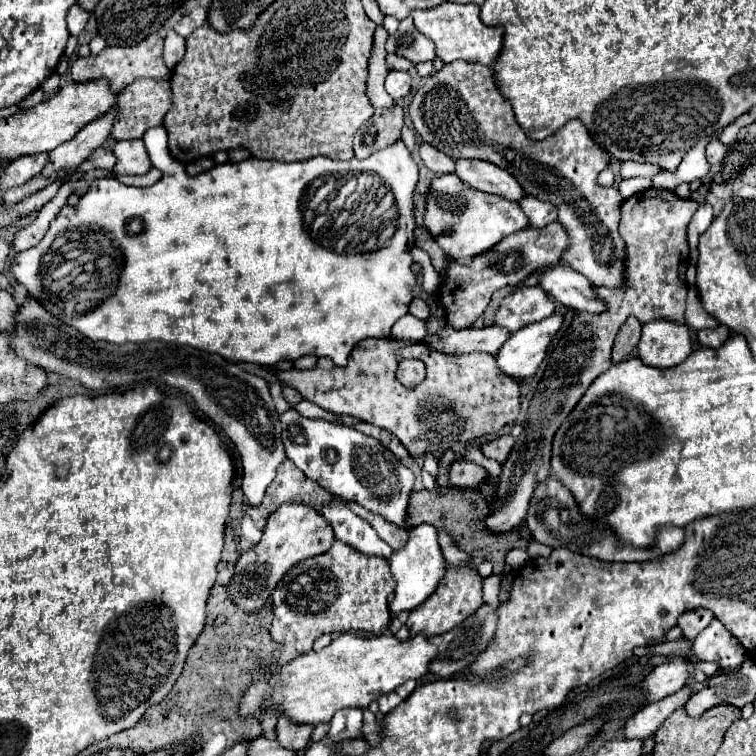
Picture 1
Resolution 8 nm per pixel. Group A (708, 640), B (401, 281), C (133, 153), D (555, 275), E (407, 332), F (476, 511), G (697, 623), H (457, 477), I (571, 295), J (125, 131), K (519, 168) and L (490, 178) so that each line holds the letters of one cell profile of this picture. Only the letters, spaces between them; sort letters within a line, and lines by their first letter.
A
B
C
D I
E
F
G
H
J
K
L

